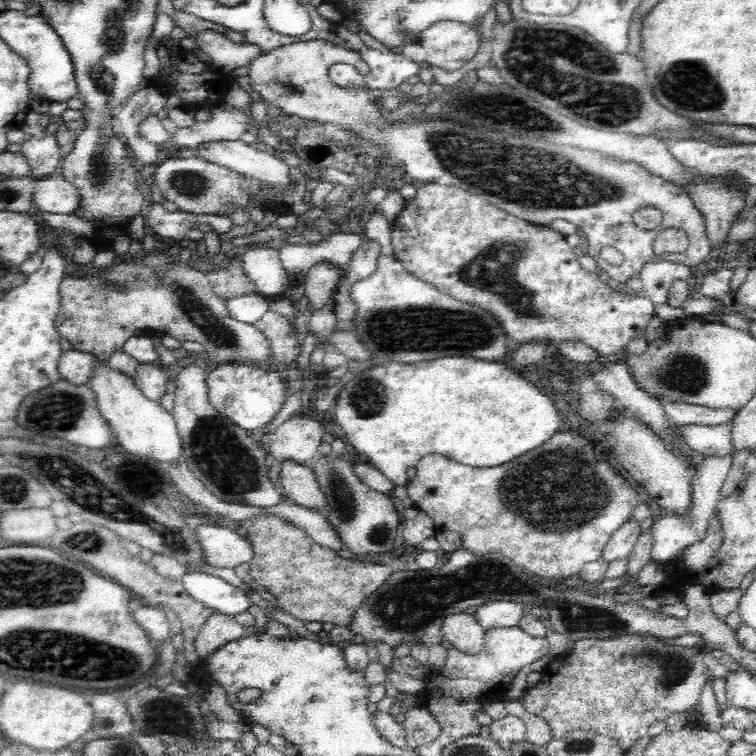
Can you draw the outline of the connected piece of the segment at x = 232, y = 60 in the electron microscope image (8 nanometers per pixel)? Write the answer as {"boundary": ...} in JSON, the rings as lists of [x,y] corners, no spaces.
{"boundary":[[[208,28],[196,32],[194,39],[202,52],[212,58],[210,66],[225,73],[229,73],[236,66],[250,64],[252,59],[256,58],[262,51],[257,44],[236,45],[228,40],[226,35],[208,30]]]}

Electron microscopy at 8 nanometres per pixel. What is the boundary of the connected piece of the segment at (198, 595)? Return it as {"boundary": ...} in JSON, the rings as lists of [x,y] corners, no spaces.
{"boundary":[[[196,571],[186,573],[182,580],[192,598],[216,613],[234,618],[252,608],[252,600],[244,590],[228,584],[218,576]]]}

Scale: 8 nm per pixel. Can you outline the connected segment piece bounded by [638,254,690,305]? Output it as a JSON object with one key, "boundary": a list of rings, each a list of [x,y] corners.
{"boundary":[[[655,255],[644,263],[639,276],[644,292],[640,294],[652,300],[653,304],[666,304],[670,297],[671,283],[676,280],[685,280],[689,277],[690,267],[679,259],[666,259]]]}

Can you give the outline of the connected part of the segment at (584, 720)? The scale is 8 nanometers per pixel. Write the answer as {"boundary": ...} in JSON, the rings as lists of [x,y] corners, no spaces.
{"boundary":[[[648,633],[618,634],[614,638],[590,637],[574,640],[571,641],[571,646],[566,652],[556,658],[552,658],[545,664],[543,671],[541,671],[543,683],[539,686],[528,688],[521,696],[522,700],[520,702],[524,704],[528,712],[533,712],[548,722],[554,737],[562,736],[566,731],[572,731],[573,728],[587,728],[588,731],[598,731],[600,734],[616,736],[616,739],[620,739],[620,742],[623,742],[623,746],[627,746],[629,749],[632,745],[636,744],[637,740],[647,735],[649,726],[657,719],[666,719],[668,715],[674,712],[686,711],[699,702],[702,687],[707,677],[710,676],[708,668],[702,662],[704,652],[699,645],[688,647],[668,644],[666,638],[658,638],[655,634]]]}

